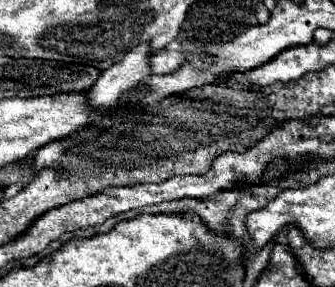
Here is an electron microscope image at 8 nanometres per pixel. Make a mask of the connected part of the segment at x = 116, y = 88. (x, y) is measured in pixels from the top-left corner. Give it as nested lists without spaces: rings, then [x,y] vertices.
[[[147,43],[127,51],[123,61],[111,65],[99,75],[97,83],[91,87],[91,103],[97,107],[111,105],[123,91],[133,89],[143,77],[151,75],[149,57],[153,53],[155,51],[151,51],[151,45]]]

